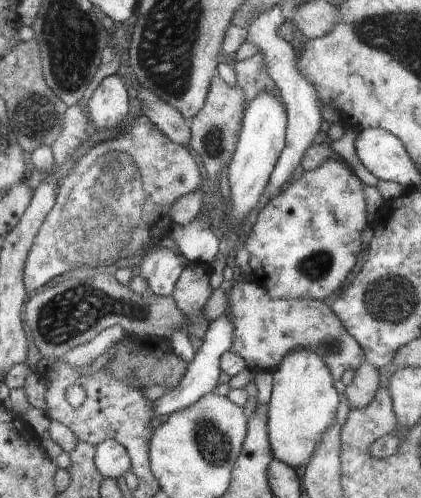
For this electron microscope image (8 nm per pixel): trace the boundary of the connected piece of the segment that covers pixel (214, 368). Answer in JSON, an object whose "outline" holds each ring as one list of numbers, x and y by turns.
{"outline":[[229,312,219,316,216,320,210,322,205,330,202,345,195,352,194,358,189,362,187,371,184,373,180,384,170,389,163,396,155,399,154,402,154,418,164,416,164,414,172,414,182,410,191,404,194,404,201,396,212,393,220,384,224,377,220,370,219,360,221,354,230,351,230,345,233,341,233,326,229,318]]}

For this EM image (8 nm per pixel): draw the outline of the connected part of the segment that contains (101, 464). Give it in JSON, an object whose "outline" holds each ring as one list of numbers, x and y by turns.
{"outline":[[114,439,96,445,95,465,106,479,117,479,131,470,131,460,125,446]]}

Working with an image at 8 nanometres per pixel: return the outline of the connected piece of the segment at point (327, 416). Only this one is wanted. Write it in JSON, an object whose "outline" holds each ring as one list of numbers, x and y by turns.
{"outline":[[298,349,281,360,273,373,271,397,265,402,269,443,274,459,295,469,309,463,325,431,337,423,336,410,340,398,333,382,320,354]]}

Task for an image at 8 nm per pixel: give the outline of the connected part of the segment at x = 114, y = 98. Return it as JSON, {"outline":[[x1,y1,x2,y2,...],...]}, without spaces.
{"outline":[[118,76,105,77,87,102,87,114,94,130,124,128,124,118,130,110,128,92]]}

